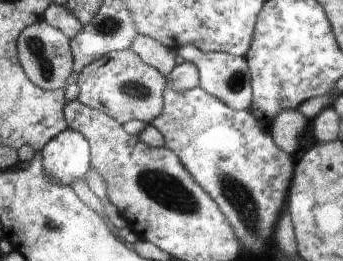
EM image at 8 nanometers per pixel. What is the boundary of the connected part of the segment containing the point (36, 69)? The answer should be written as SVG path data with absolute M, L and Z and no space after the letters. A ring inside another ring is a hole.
M45 20L32 24L23 31L19 48L21 48L21 60L27 68L27 74L35 84L44 89L65 89L74 80L74 52L73 40L61 29L55 28L49 21Z

